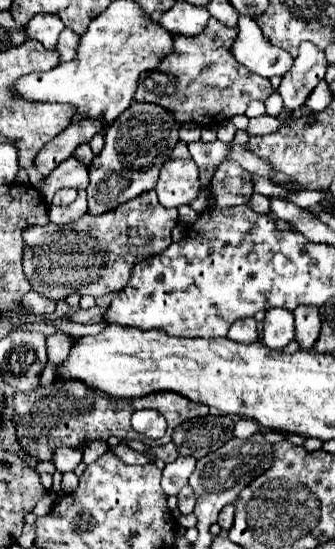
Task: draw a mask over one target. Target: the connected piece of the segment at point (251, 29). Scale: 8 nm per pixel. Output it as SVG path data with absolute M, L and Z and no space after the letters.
M239 16L237 26L239 32L231 44L231 54L239 64L263 78L283 76L291 68L291 54L285 54L285 50L281 52L277 46L271 46L271 42L265 42L261 28L251 18Z

